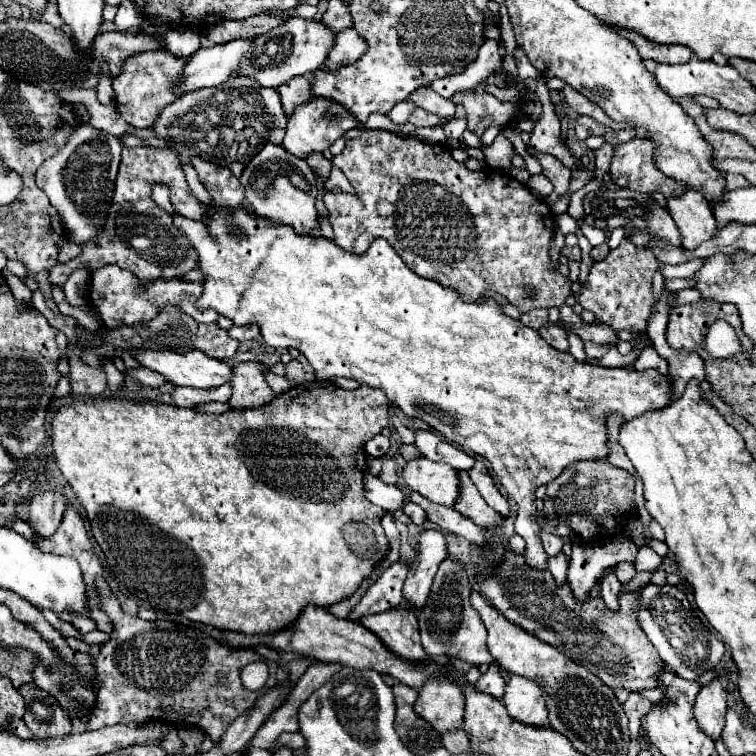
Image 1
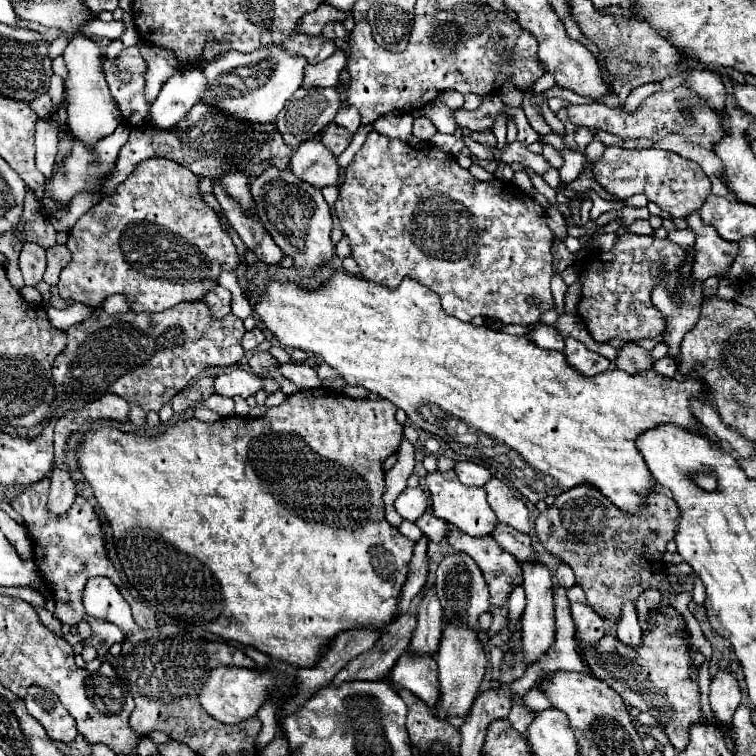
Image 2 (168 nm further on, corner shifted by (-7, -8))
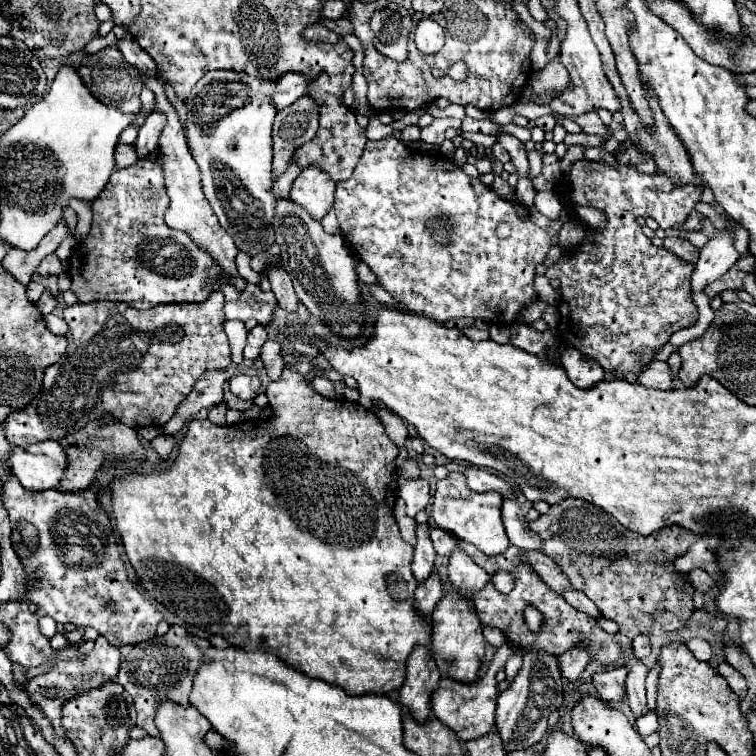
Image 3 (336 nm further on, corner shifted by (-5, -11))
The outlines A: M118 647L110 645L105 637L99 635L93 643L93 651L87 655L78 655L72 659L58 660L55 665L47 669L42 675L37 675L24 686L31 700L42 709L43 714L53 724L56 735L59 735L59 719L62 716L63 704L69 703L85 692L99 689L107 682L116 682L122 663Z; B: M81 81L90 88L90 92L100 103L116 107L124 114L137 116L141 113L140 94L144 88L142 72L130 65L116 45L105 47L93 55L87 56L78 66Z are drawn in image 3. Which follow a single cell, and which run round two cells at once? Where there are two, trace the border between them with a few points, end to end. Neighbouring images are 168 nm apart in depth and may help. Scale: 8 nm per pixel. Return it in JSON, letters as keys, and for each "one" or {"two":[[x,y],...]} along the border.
{"A":"one","B":"one"}

